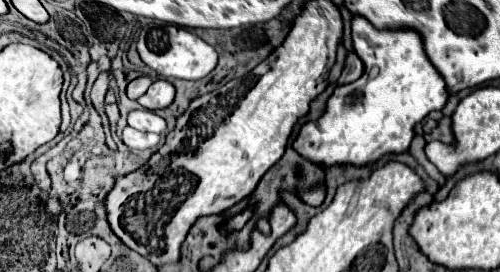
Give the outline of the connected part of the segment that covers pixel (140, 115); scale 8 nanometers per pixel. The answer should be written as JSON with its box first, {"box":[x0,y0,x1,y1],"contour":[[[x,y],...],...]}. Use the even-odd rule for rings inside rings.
{"box":[127,110,165,134],"contour":[[[137,110],[137,112],[129,112],[129,118],[127,118],[129,126],[139,130],[139,132],[155,132],[155,134],[161,134],[165,130],[165,120],[161,116],[157,116],[155,112],[149,112],[149,110]]]}

